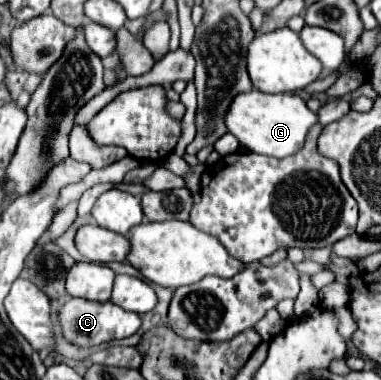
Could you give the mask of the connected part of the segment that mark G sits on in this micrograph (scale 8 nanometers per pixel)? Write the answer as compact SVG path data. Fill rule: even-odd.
M257 89L235 95L225 115L227 131L233 133L243 147L247 147L253 153L271 155L271 157L287 157L299 151L299 147L303 147L305 143L305 135L309 127L315 123L317 123L317 115L309 111L305 101L297 93L269 95Z

